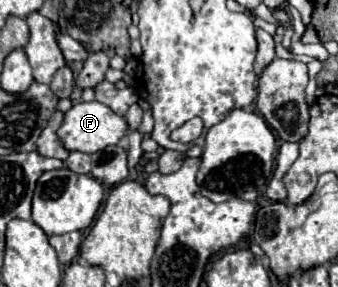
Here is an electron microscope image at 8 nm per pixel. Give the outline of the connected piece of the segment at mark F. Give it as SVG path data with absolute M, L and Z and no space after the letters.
M93 100L93 102L73 104L73 108L65 114L65 120L59 128L59 138L63 140L63 144L69 152L81 150L81 152L93 154L97 150L103 150L105 146L117 144L127 134L127 130L129 130L129 126L127 126L127 120L123 116L115 114L109 106Z

